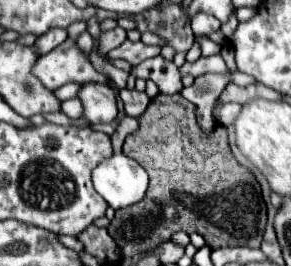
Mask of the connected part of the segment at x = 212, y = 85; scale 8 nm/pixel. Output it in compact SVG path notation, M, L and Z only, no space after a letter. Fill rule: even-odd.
M231 72L231 76L221 76L221 74L203 74L197 76L195 82L189 88L183 88L181 94L193 102L199 108L199 124L203 130L213 130L215 128L215 116L207 114L207 110L213 110L219 94L225 90L225 86L233 82L237 86L249 86L255 84L257 80L253 76L241 74L241 72Z

